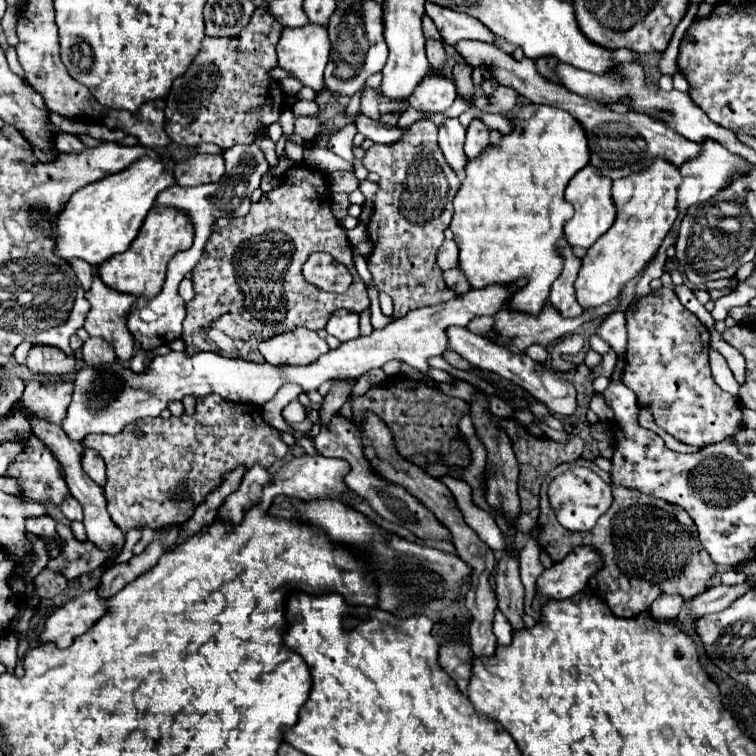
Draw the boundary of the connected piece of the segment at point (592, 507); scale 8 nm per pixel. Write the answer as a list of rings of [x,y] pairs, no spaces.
[[[573,466],[565,474],[557,476],[549,486],[549,500],[557,514],[561,526],[569,530],[585,532],[595,526],[595,522],[611,508],[613,496],[611,486],[605,483],[594,471],[583,466]]]

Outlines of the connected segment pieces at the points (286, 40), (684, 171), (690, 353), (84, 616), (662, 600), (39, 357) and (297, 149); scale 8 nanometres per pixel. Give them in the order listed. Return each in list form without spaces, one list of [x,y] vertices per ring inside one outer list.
[[[307,24],[301,28],[285,28],[283,36],[277,44],[277,56],[279,56],[279,66],[291,74],[291,78],[299,80],[303,86],[313,88],[313,90],[323,90],[323,70],[329,60],[329,36],[325,26],[317,24]]]
[[[703,140],[703,142],[699,142],[699,148],[701,148],[701,152],[695,158],[685,160],[685,164],[681,164],[681,168],[679,168],[679,172],[683,176],[683,182],[677,188],[677,210],[679,210],[679,214],[687,212],[693,204],[711,200],[713,196],[717,196],[719,192],[723,192],[725,188],[729,188],[731,180],[737,174],[753,168],[753,164],[749,164],[745,158],[729,152],[721,142]]]
[[[671,288],[651,290],[647,296],[635,298],[635,302],[625,310],[627,318],[627,332],[629,332],[629,346],[625,354],[625,376],[623,384],[629,386],[641,406],[649,406],[657,426],[667,430],[679,442],[689,446],[707,446],[727,436],[733,436],[741,426],[741,402],[739,398],[723,392],[709,370],[709,330],[689,312]]]
[[[87,590],[79,598],[69,600],[57,608],[41,634],[43,642],[55,642],[57,648],[67,648],[77,636],[85,634],[107,612],[107,598],[99,596],[99,590]]]
[[[661,594],[653,606],[651,606],[651,614],[653,618],[659,622],[659,624],[669,624],[673,618],[677,618],[679,610],[683,606],[683,600],[681,596],[667,596],[667,594]]]
[[[33,346],[27,356],[27,368],[39,376],[69,376],[75,370],[75,358],[65,356],[57,348]]]
[[[288,141],[286,143],[284,151],[288,159],[291,160],[292,162],[300,163],[303,161],[304,157],[303,147],[300,147],[299,145],[293,144],[291,141]]]

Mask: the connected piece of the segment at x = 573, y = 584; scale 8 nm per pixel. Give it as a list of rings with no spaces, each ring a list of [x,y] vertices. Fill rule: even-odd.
[[[587,546],[575,548],[565,560],[553,564],[537,578],[541,598],[565,600],[587,588],[587,580],[601,568],[601,556]]]

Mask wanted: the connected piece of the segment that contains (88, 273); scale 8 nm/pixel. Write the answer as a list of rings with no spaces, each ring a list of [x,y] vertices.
[[[73,260],[71,262],[71,268],[77,274],[83,290],[87,292],[87,288],[91,286],[91,280],[93,280],[93,268],[91,268],[91,264],[87,264],[85,260]]]

